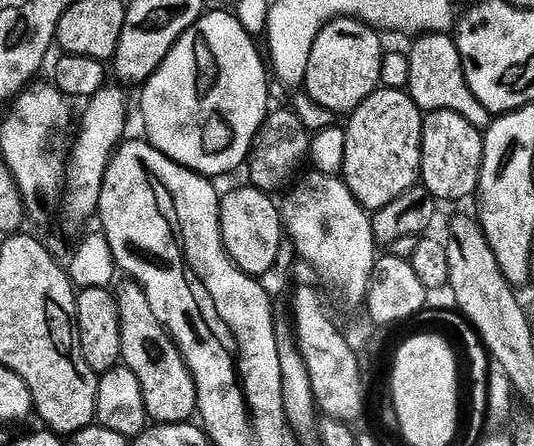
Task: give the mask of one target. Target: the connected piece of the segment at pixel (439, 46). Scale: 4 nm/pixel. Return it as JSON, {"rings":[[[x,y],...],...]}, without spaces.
{"rings":[[[443,32],[417,36],[411,43],[413,45],[412,54],[408,57],[406,92],[414,104],[421,111],[454,111],[476,129],[487,130],[490,114],[466,83],[462,59],[455,40],[447,32]]]}

